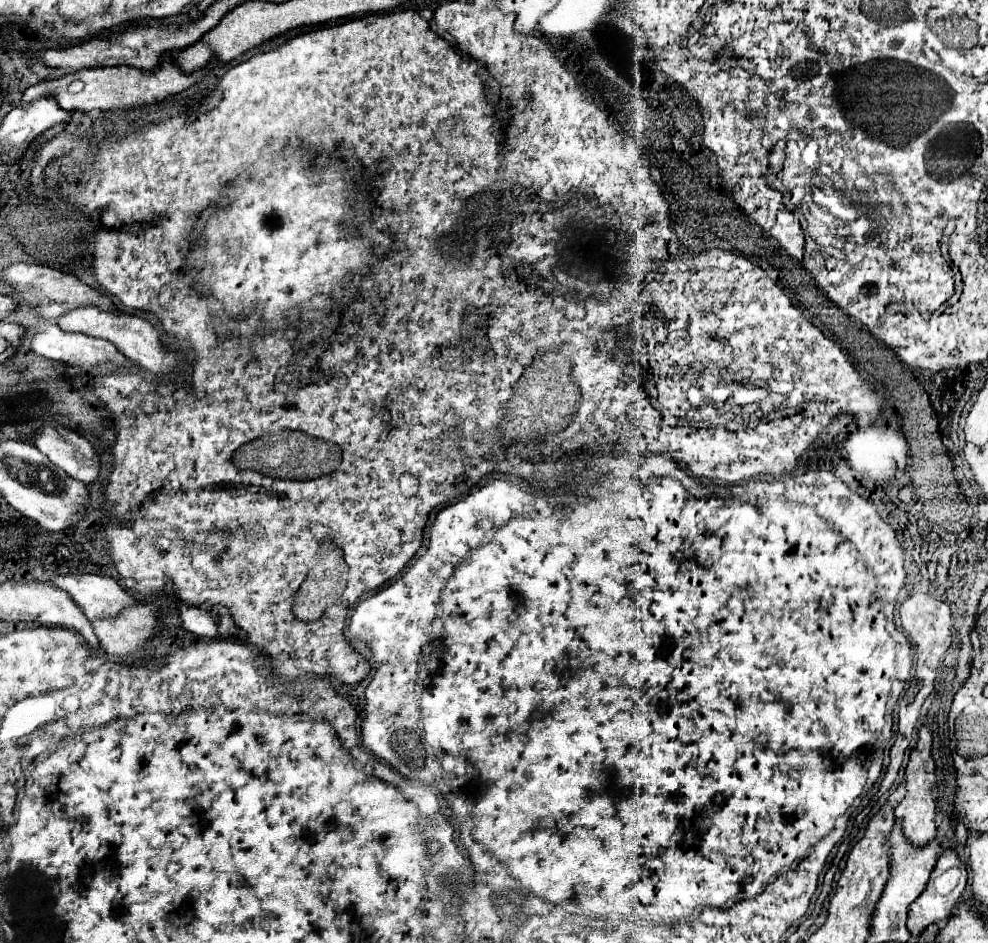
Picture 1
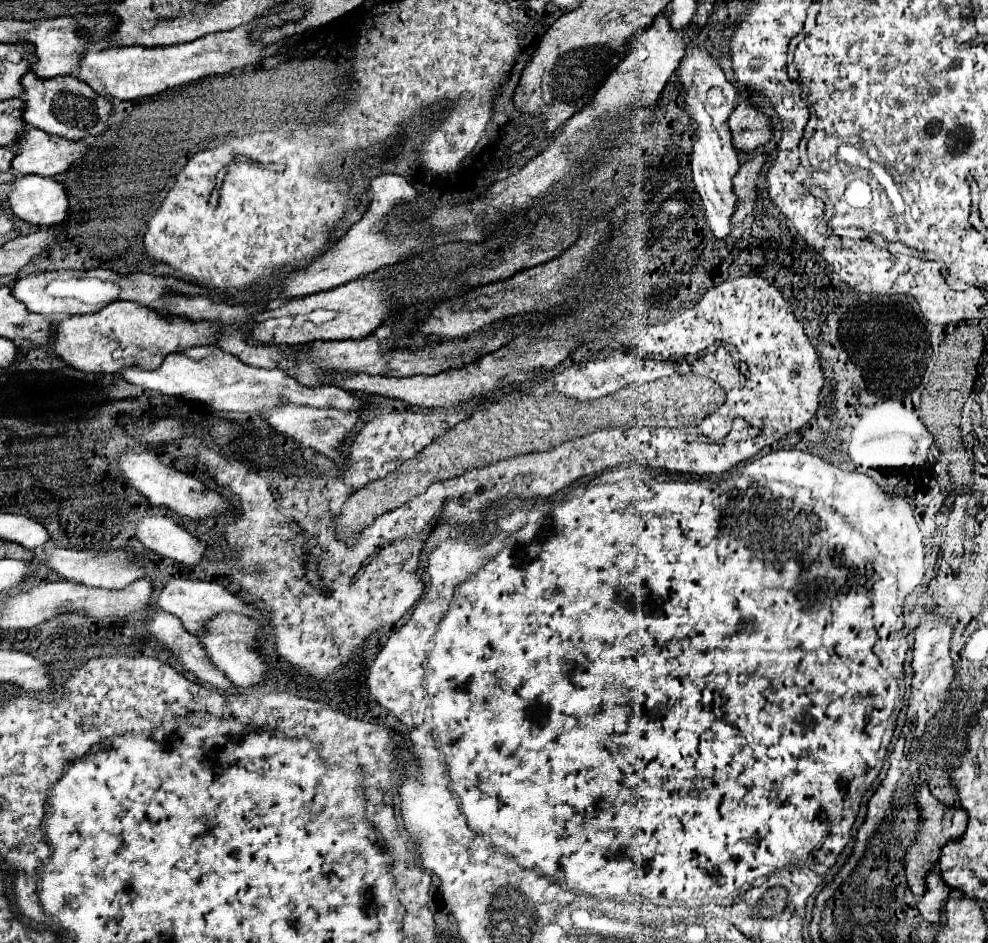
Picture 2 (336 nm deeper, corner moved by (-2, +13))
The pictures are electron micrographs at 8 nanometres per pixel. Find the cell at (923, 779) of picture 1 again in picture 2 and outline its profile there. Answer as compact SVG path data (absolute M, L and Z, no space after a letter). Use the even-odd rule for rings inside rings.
M918 784L916 792L914 792L914 804L920 810L922 816L922 826L916 832L914 842L906 848L904 854L904 868L906 868L906 880L908 886L912 890L914 896L922 896L924 894L924 872L928 872L932 866L936 866L936 860L940 856L940 848L954 838L960 838L964 834L964 828L968 824L968 814L962 808L952 808L952 806L944 806L940 804L928 790L926 784Z

